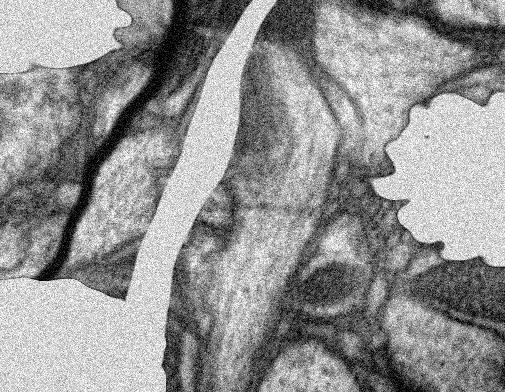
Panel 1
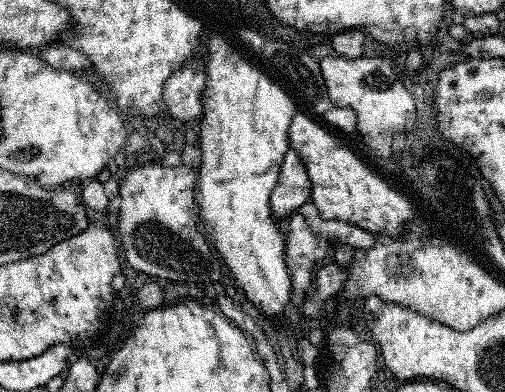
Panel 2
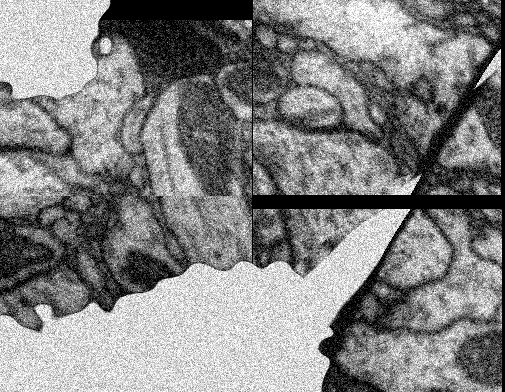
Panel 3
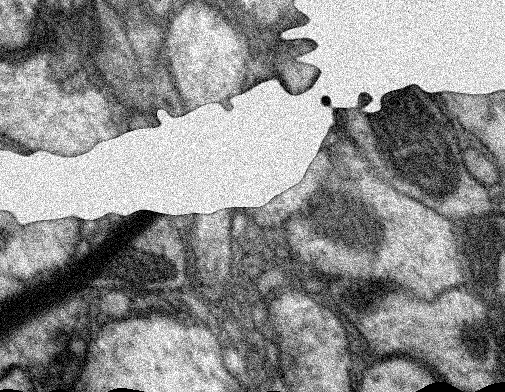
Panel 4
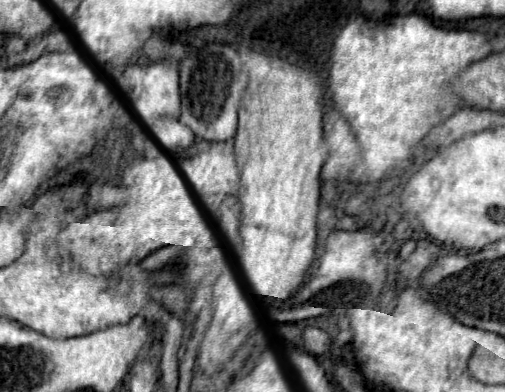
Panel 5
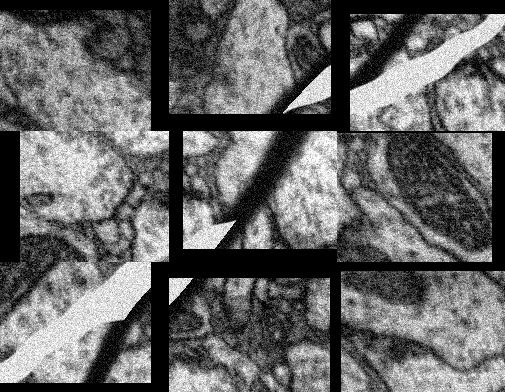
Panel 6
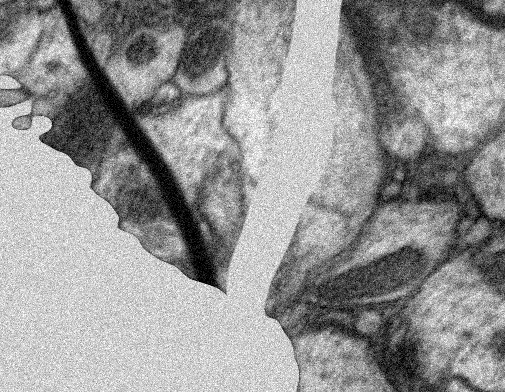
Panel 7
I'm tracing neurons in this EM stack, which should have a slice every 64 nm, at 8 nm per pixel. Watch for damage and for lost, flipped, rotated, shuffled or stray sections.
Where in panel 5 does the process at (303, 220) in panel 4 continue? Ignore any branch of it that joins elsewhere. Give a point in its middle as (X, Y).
(55, 298)

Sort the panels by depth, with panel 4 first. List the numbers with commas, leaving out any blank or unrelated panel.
4, 6, 7, 2, 5, 1, 3

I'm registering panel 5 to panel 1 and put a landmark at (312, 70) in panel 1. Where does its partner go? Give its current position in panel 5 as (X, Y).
(320, 99)

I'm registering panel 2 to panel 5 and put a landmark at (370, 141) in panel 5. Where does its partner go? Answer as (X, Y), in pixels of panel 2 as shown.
(158, 77)

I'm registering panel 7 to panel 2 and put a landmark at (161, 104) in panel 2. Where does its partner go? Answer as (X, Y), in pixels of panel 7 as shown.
(431, 144)

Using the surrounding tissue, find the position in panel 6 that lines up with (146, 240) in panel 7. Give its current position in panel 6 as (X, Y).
(385, 314)

